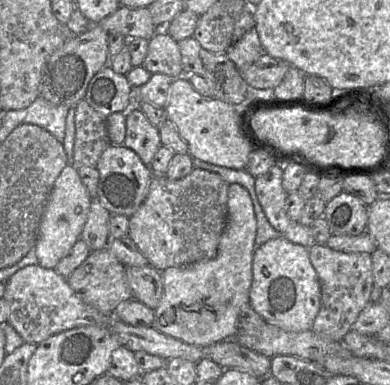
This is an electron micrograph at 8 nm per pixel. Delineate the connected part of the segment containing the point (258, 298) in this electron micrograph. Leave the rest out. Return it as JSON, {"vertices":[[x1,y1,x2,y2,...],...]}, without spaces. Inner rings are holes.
{"vertices":[[282,235,271,239,254,251,252,272,249,303,265,322,288,332,312,330,320,310,321,289,307,247,294,244]]}

